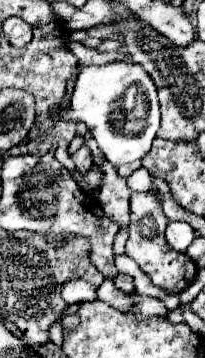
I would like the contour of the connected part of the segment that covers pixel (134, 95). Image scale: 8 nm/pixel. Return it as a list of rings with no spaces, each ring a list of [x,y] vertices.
[[[111,62],[105,66],[83,68],[69,104],[61,104],[57,116],[63,122],[83,122],[97,140],[105,158],[115,168],[135,162],[151,150],[151,142],[157,136],[161,120],[157,90],[151,76],[131,62]]]

